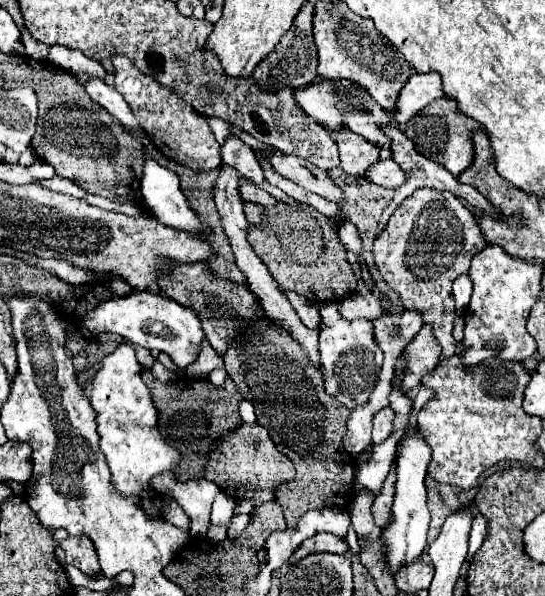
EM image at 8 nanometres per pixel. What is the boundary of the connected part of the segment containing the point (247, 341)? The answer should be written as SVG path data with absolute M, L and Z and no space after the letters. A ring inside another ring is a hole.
M255 319L253 325L243 335L235 337L227 345L227 349L223 353L223 361L225 361L227 375L235 381L241 395L253 403L257 423L269 431L277 449L283 455L287 455L295 465L295 477L275 489L275 501L283 507L287 525L293 527L311 509L343 507L343 505L349 507L349 503L353 499L351 497L353 495L353 473L355 473L357 461L343 447L343 437L347 433L349 409L325 393L325 387L321 381L321 371L317 367L313 367L311 359L301 349L301 345L289 335L289 331L279 327L273 319L271 319L271 323L273 325L265 325L263 321Z

